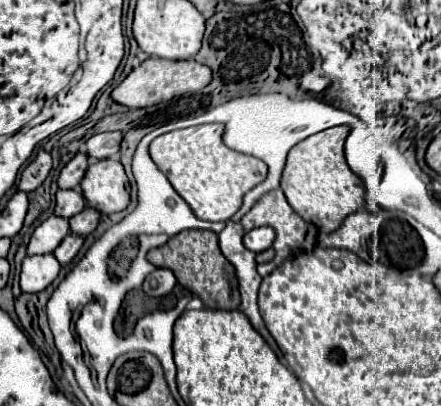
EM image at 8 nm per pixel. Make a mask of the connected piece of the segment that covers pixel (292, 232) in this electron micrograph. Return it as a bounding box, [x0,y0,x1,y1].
[241,188,307,276]

